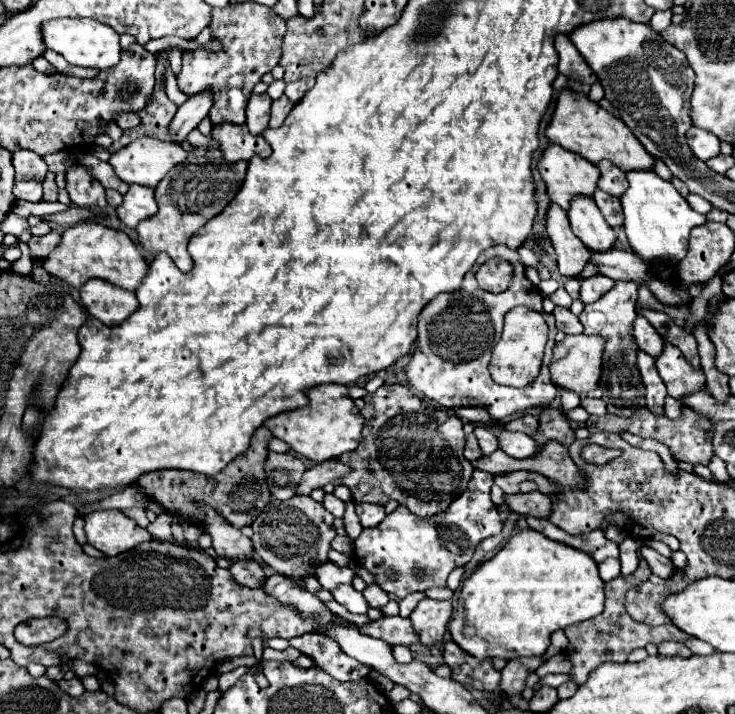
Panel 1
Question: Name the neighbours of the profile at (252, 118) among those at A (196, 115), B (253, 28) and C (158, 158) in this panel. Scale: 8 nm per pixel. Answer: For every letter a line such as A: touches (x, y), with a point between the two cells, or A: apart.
A: apart
B: touches (245, 108)
C: apart

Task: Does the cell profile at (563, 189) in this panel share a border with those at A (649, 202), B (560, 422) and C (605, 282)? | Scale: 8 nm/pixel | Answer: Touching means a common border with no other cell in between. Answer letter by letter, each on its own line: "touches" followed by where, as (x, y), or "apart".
A: apart
B: apart
C: apart

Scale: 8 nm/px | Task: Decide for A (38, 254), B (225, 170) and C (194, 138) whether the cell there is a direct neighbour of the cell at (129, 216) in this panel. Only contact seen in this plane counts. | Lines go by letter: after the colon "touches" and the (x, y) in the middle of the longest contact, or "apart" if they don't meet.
A: apart
B: touches (152, 214)
C: apart

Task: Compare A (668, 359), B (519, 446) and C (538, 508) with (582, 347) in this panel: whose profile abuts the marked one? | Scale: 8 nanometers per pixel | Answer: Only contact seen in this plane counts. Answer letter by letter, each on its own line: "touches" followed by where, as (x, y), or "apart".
A: apart
B: apart
C: apart

